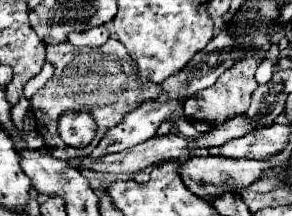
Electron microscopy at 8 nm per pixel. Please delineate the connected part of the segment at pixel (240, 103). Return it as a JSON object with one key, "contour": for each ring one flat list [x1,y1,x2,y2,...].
{"contour":[[245,58,245,60,235,62,229,70,225,70,225,74,221,74,217,78,217,82,211,88,199,92,193,98,187,98,187,102,183,106,185,108,185,118,191,120,191,122,197,120,197,122,215,124,215,122,223,122,223,118,231,118,231,114,247,112,249,102,251,102,251,94,259,86,257,80,255,80,255,70,261,62,263,62,261,58]]}

